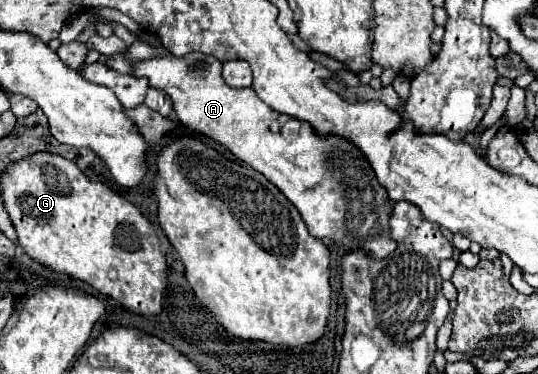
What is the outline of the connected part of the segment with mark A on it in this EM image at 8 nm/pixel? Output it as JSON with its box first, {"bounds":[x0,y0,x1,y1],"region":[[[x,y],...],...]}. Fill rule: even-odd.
{"bounds":[131,52,397,258],"region":[[[201,52],[187,54],[185,58],[165,54],[147,60],[137,60],[133,62],[131,74],[137,78],[147,76],[151,88],[163,90],[171,98],[173,112],[185,128],[215,140],[217,144],[227,148],[237,160],[261,172],[271,184],[275,184],[285,194],[285,198],[299,210],[311,236],[319,236],[325,242],[331,240],[335,244],[343,244],[349,250],[363,250],[373,258],[387,258],[391,252],[395,252],[397,242],[391,238],[389,230],[389,218],[393,208],[389,204],[387,192],[383,186],[379,186],[373,170],[365,162],[365,156],[353,144],[333,136],[319,138],[307,122],[277,114],[273,108],[265,106],[265,102],[261,102],[253,88],[237,90],[227,86],[221,78],[221,62]]]}

